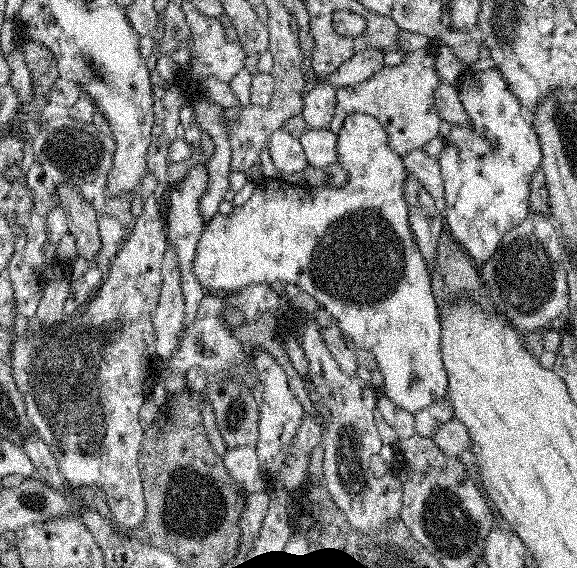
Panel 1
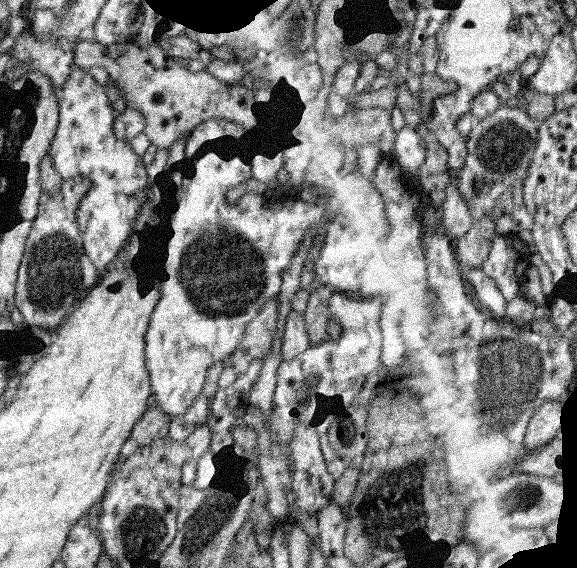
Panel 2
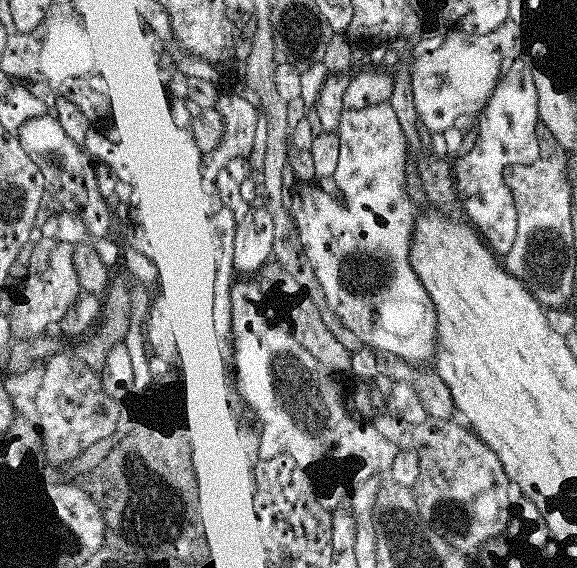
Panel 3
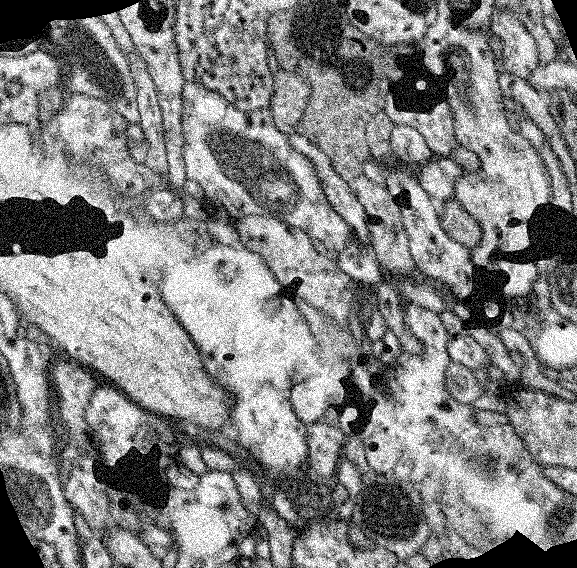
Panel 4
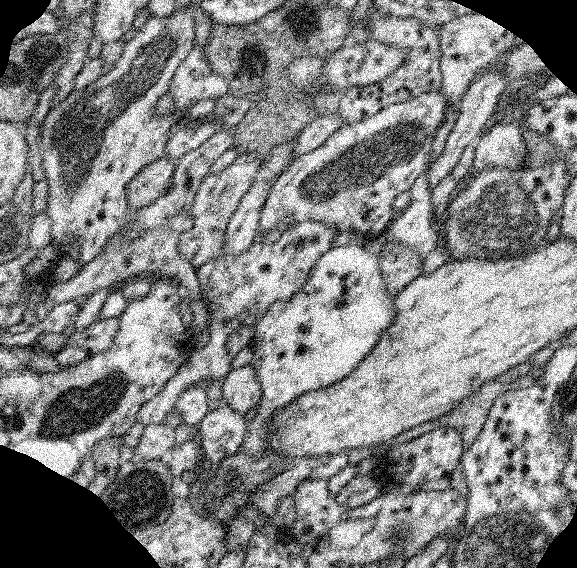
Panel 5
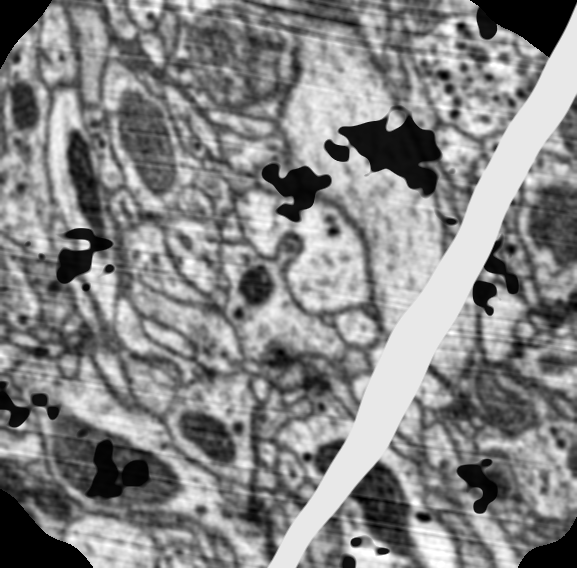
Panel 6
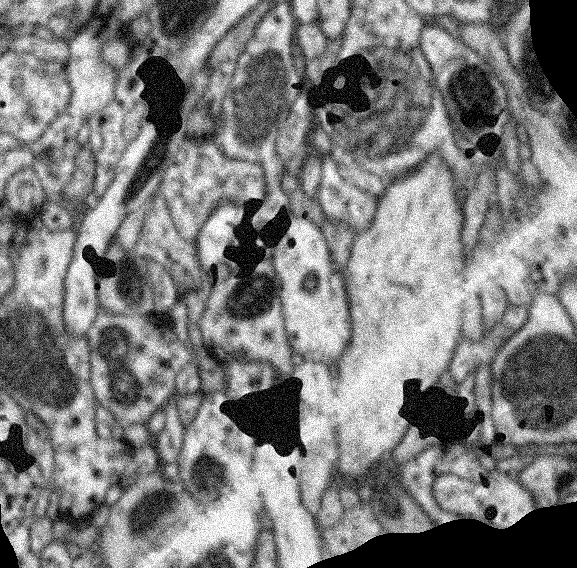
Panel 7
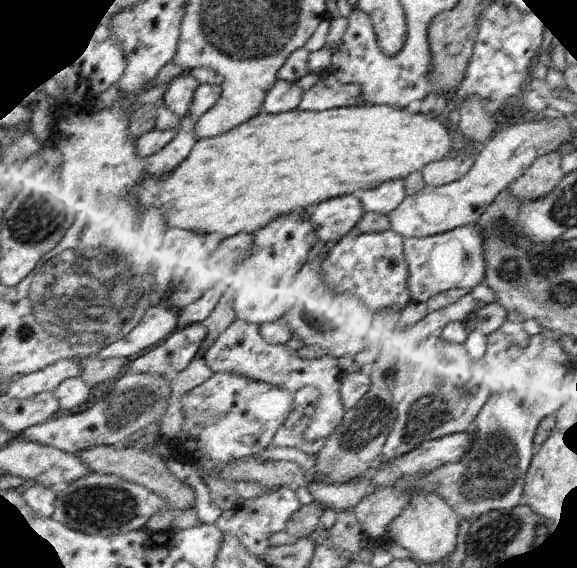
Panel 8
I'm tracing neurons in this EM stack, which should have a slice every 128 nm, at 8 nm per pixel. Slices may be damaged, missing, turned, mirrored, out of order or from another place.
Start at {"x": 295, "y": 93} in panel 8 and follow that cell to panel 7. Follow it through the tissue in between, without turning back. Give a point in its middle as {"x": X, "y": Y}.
{"x": 468, "y": 356}

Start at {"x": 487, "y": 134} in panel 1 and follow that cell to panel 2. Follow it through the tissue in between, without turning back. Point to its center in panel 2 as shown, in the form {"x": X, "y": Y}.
{"x": 86, "y": 147}

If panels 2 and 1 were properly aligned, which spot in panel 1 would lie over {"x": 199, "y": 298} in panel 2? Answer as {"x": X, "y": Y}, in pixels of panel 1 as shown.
{"x": 381, "y": 291}

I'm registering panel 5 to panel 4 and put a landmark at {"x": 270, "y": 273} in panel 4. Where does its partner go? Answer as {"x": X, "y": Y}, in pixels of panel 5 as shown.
{"x": 314, "y": 272}

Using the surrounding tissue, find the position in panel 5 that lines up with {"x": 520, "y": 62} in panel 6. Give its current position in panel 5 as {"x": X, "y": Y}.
{"x": 535, "y": 497}

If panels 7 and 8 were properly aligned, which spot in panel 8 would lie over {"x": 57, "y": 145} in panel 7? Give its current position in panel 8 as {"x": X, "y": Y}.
{"x": 280, "y": 553}

